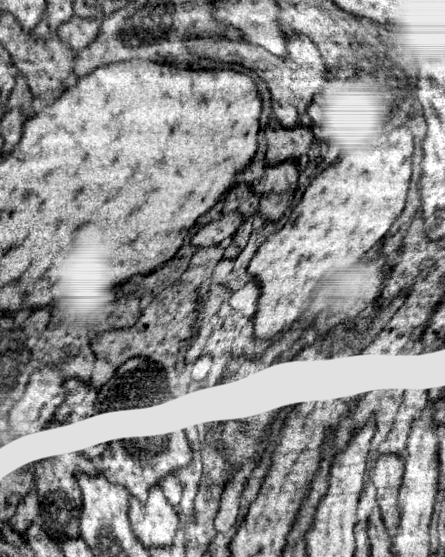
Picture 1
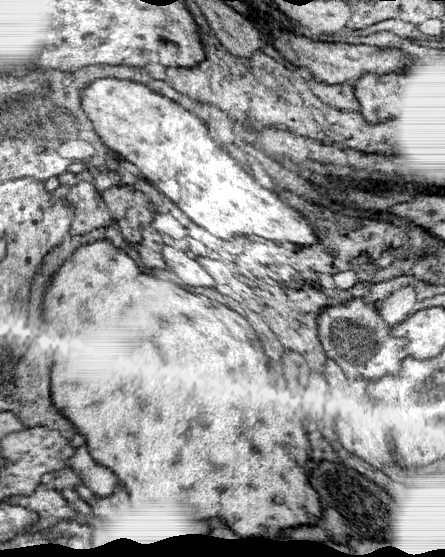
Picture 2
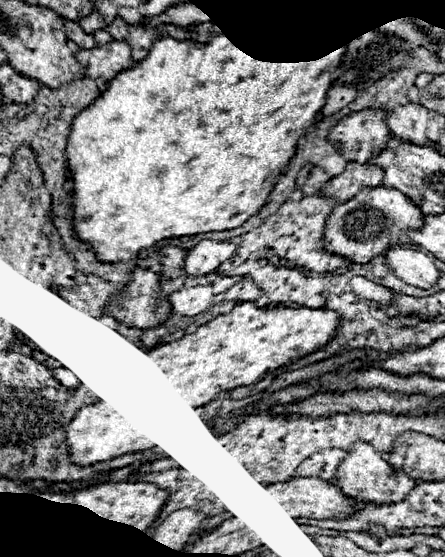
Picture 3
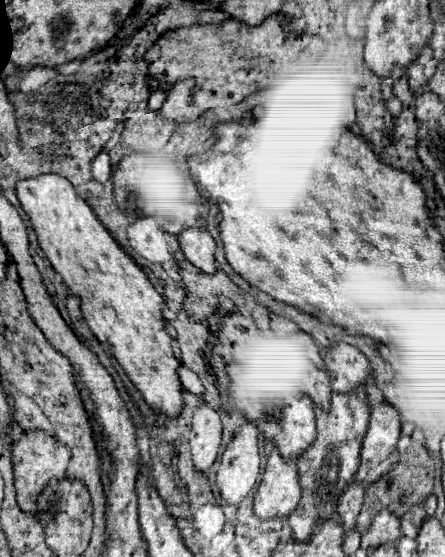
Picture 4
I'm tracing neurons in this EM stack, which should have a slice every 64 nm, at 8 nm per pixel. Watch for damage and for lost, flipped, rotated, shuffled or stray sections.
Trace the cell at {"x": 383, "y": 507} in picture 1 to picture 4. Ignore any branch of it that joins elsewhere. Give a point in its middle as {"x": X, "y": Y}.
{"x": 36, "y": 458}

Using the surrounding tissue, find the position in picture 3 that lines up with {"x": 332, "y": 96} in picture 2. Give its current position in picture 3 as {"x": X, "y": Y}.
{"x": 322, "y": 462}

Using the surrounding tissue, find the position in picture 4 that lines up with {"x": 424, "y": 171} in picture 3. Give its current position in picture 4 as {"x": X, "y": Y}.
{"x": 339, "y": 460}

